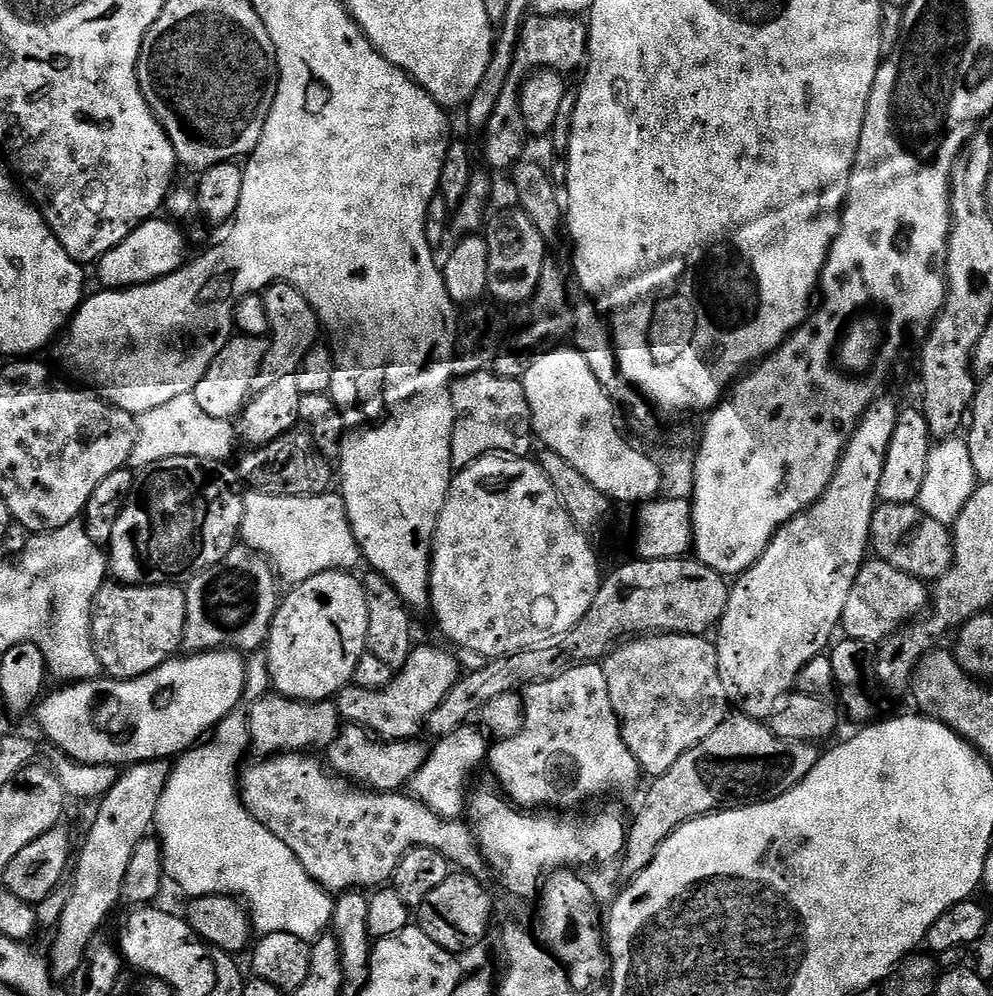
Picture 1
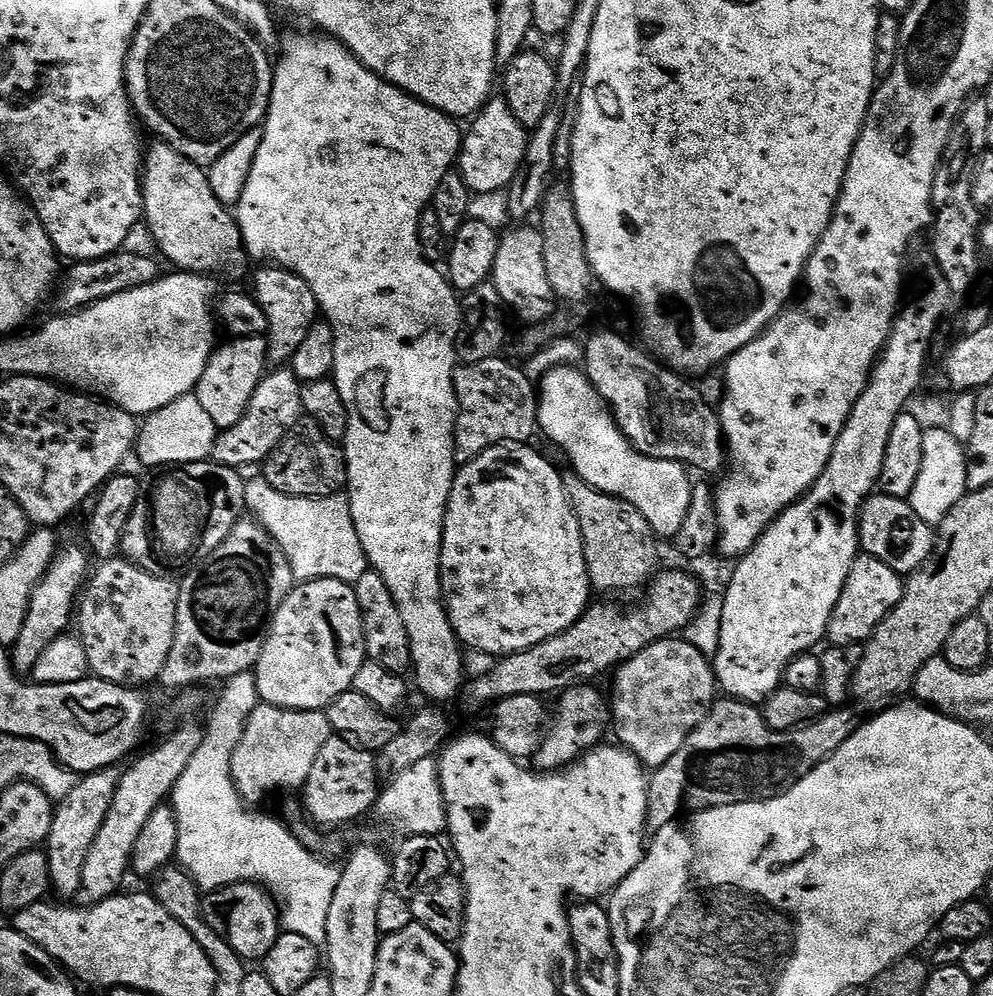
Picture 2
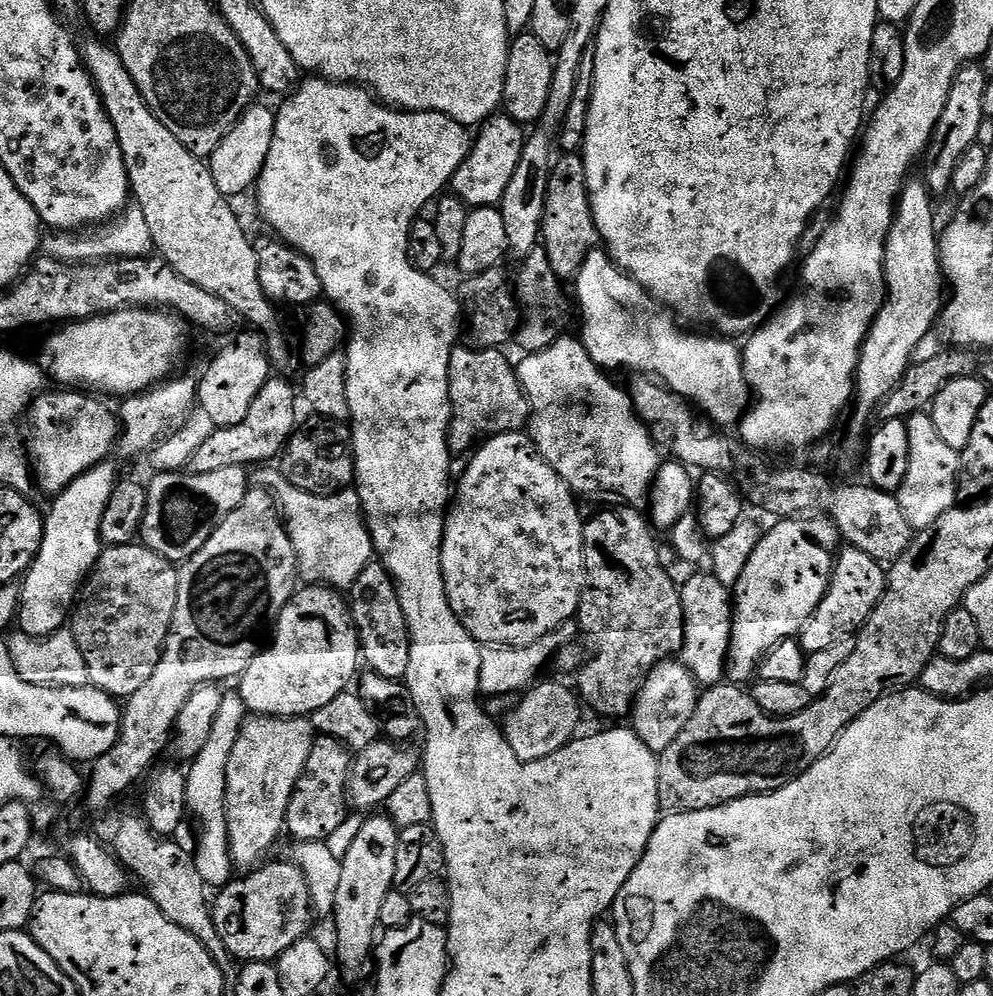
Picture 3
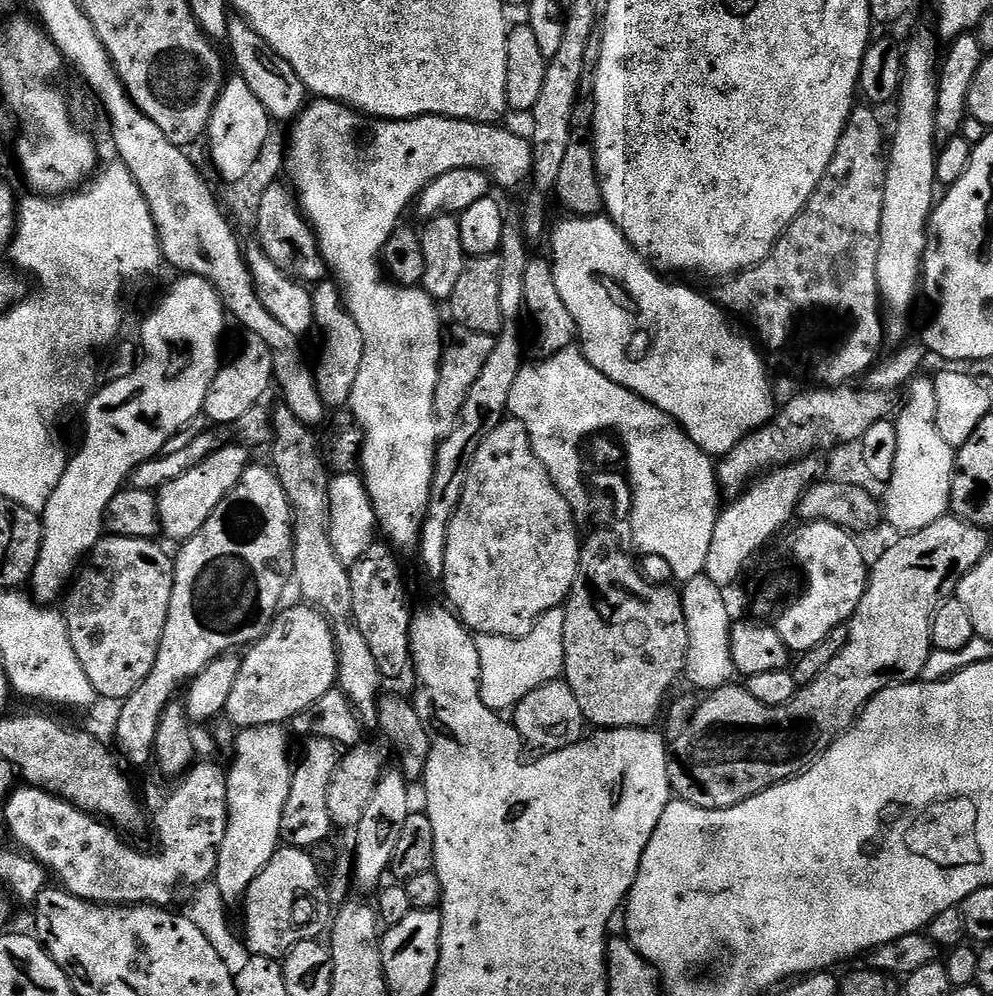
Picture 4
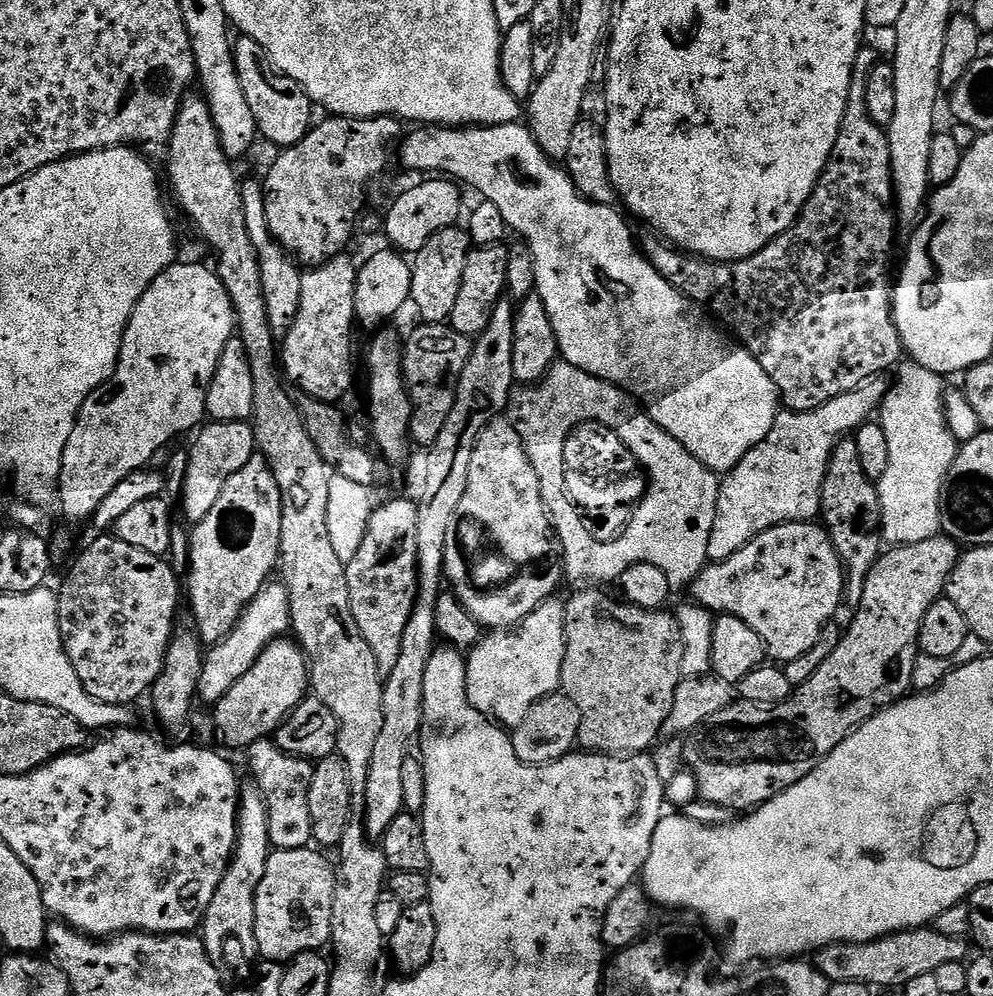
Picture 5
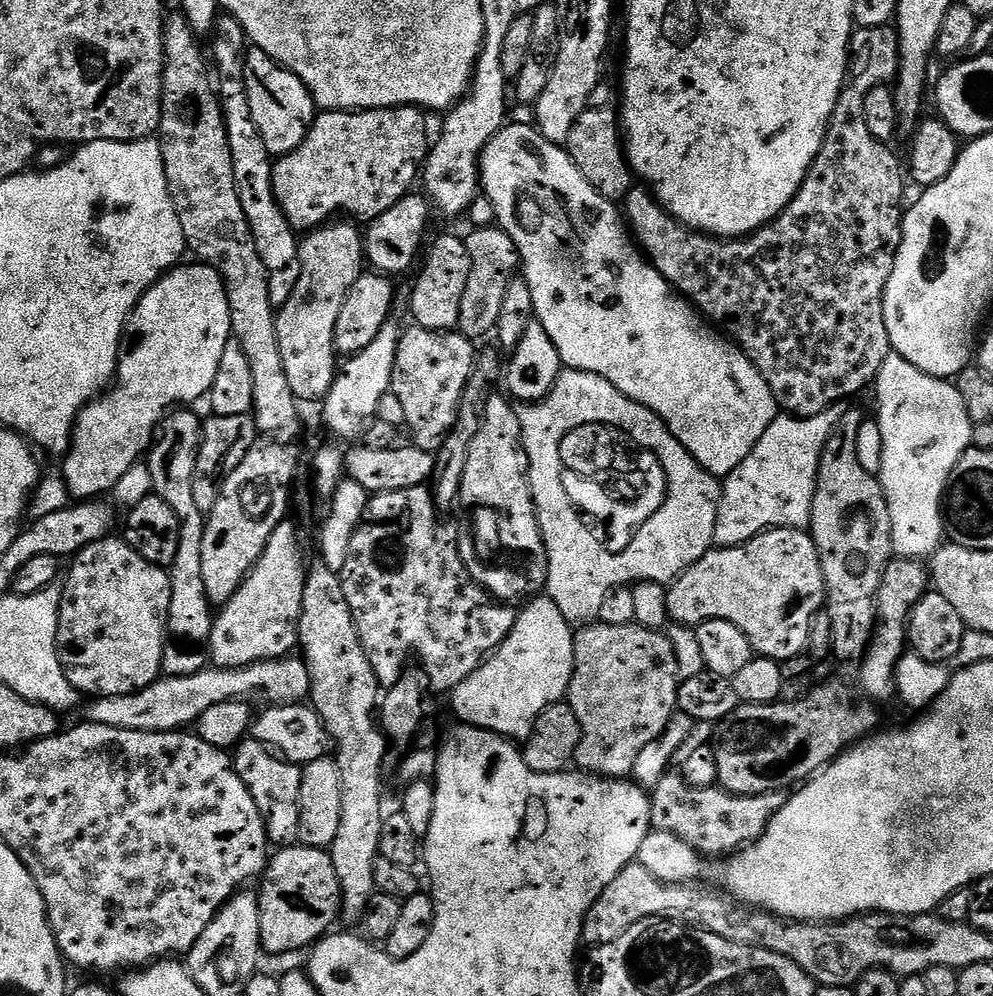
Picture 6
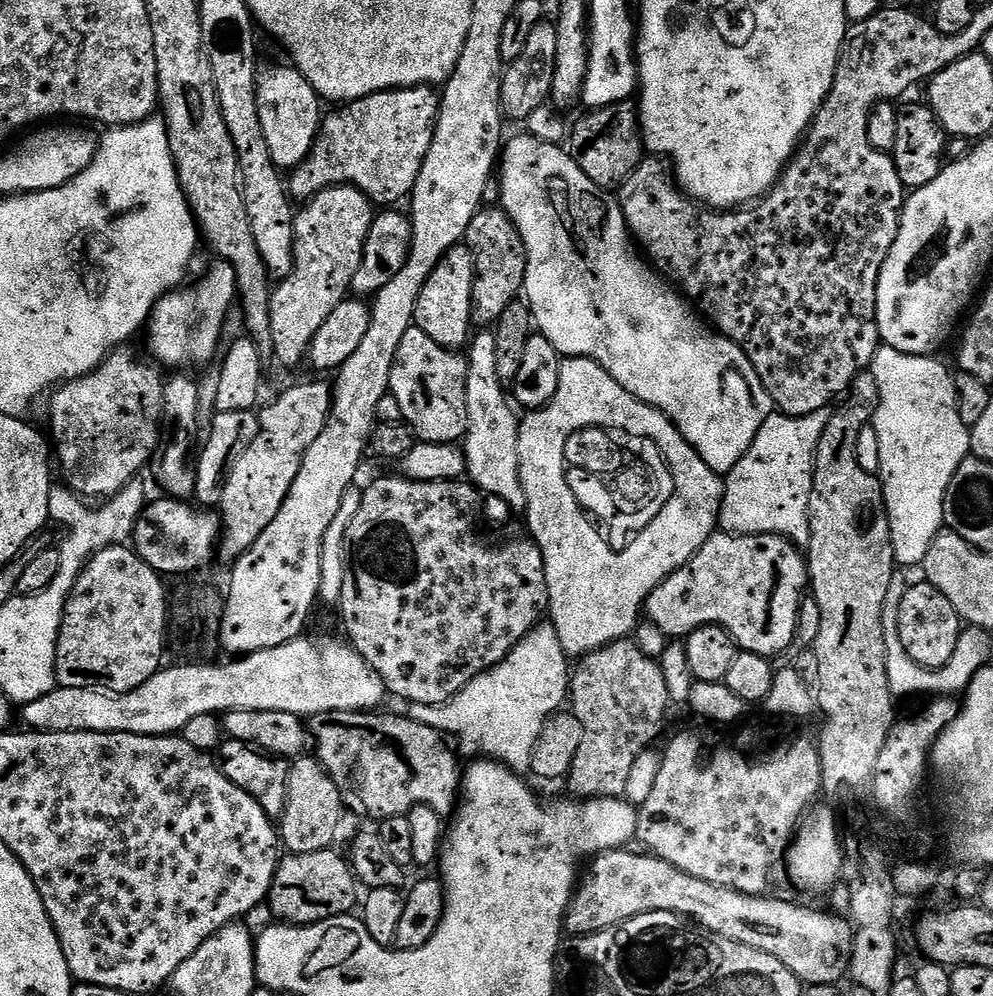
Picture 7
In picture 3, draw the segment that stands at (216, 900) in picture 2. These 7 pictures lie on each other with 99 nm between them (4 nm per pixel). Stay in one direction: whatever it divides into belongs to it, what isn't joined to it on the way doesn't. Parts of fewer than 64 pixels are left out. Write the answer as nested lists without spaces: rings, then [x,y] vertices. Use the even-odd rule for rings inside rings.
[[[291,862],[267,864],[241,875],[244,876],[241,880],[229,880],[211,901],[214,926],[222,942],[226,942],[226,950],[240,962],[275,962],[287,948],[294,946],[294,942],[305,939],[311,933],[308,931],[314,921],[314,909],[306,874],[302,874],[300,867]]]

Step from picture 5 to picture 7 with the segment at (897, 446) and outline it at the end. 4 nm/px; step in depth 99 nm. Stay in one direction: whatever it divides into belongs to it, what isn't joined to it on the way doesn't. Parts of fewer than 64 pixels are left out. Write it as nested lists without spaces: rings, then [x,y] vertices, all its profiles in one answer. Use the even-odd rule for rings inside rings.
[[[881,346],[876,349],[874,358],[872,359],[871,372],[878,382],[878,394],[880,401],[878,402],[878,410],[876,417],[872,419],[871,427],[875,428],[878,434],[878,450],[882,453],[882,462],[880,463],[880,483],[884,486],[884,501],[886,502],[886,510],[888,511],[888,521],[890,522],[890,534],[892,535],[892,545],[894,546],[894,554],[896,555],[897,565],[908,568],[923,565],[926,554],[930,550],[930,546],[934,542],[934,538],[944,528],[944,499],[946,498],[946,490],[950,486],[950,478],[954,478],[954,470],[958,470],[958,466],[962,466],[962,462],[967,460],[972,451],[972,433],[962,422],[962,418],[958,418],[958,406],[956,405],[956,382],[953,373],[948,373],[948,368],[942,361],[936,360],[935,355],[915,356],[914,354],[902,354],[902,350],[894,350],[887,346]]]

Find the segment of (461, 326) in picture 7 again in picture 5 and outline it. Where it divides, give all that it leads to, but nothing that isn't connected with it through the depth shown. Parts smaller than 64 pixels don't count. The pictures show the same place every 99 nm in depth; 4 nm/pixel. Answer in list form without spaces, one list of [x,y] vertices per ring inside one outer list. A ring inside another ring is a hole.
[[[453,226],[434,233],[426,242],[426,246],[422,246],[422,250],[415,253],[414,263],[412,264],[412,299],[411,303],[416,304],[416,308],[420,311],[420,320],[429,324],[442,324],[453,319],[456,311],[456,303],[458,302],[458,290],[462,290],[462,274],[466,270],[466,258],[470,251],[469,234],[463,227]]]

